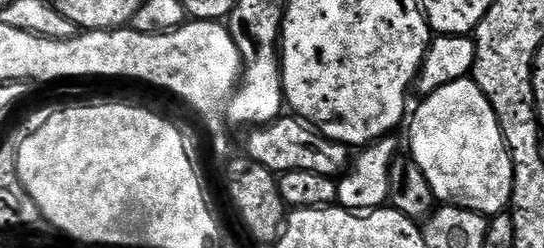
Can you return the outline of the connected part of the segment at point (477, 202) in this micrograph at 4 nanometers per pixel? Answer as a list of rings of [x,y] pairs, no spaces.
[[[473,79],[457,81],[456,83],[448,83],[444,87],[440,87],[431,97],[425,98],[421,104],[422,106],[414,113],[414,122],[410,125],[410,150],[408,150],[408,153],[412,160],[418,164],[420,171],[424,171],[424,179],[428,179],[428,183],[432,183],[432,191],[435,198],[447,205],[459,205],[462,209],[471,209],[490,219],[497,217],[500,213],[507,212],[512,195],[512,175],[514,174],[514,168],[512,167],[510,153],[506,149],[506,140],[500,131],[500,123],[496,119],[496,111],[492,111],[492,103],[488,103],[484,91],[480,91],[480,87]]]

